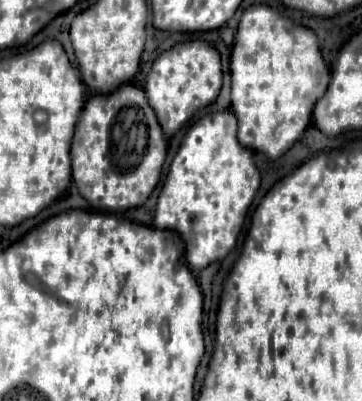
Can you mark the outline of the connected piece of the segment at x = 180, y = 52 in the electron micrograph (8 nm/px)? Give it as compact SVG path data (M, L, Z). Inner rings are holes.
M203 40L179 42L173 48L161 52L145 82L145 92L151 108L157 112L157 120L165 136L173 136L201 106L211 104L221 90L221 56L215 46Z

